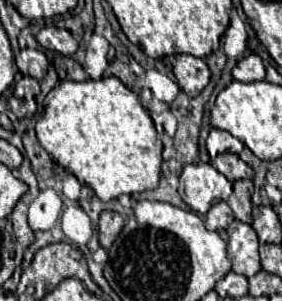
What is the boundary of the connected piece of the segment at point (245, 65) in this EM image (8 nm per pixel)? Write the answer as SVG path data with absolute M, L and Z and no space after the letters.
M248 53L244 55L238 65L232 69L232 75L236 81L242 81L242 83L250 83L250 81L262 81L264 75L266 75L266 69L264 69L264 63L262 59L256 55L256 53Z

